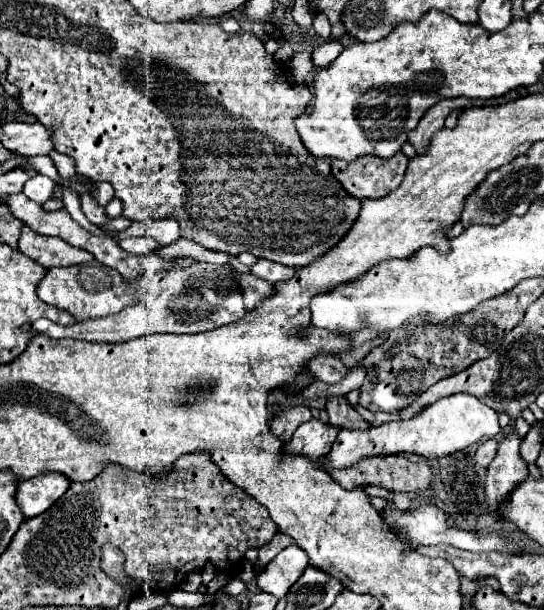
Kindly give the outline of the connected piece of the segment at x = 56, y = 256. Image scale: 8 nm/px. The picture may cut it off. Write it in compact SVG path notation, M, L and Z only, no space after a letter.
M26 223L22 225L22 235L18 241L18 249L22 249L28 257L44 265L46 269L64 267L64 265L80 265L92 261L92 253L72 247L60 237L48 237L32 231Z

